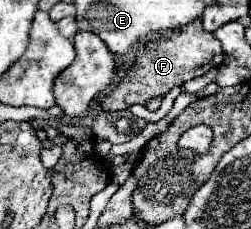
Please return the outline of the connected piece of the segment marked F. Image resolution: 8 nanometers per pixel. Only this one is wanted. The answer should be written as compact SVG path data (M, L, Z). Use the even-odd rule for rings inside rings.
M200 19L192 21L190 25L182 27L180 33L172 35L170 39L158 39L148 43L138 43L134 51L134 67L132 71L120 81L118 87L112 87L112 91L102 99L104 111L120 111L128 109L132 103L144 105L146 99L164 95L172 87L182 85L184 81L190 81L194 77L206 75L210 69L220 67L224 61L224 51L220 41L202 29Z

